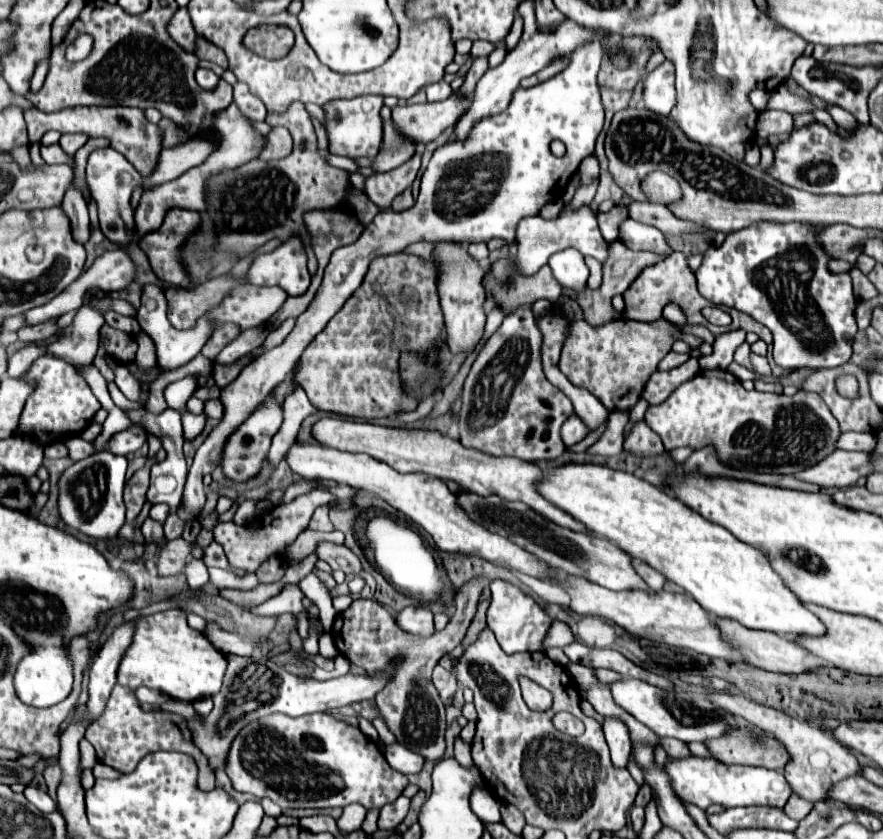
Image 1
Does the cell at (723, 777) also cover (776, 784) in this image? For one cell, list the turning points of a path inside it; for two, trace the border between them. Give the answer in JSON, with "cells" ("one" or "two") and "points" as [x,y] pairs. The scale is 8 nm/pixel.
{"cells":"one","points":[[770,777]]}

